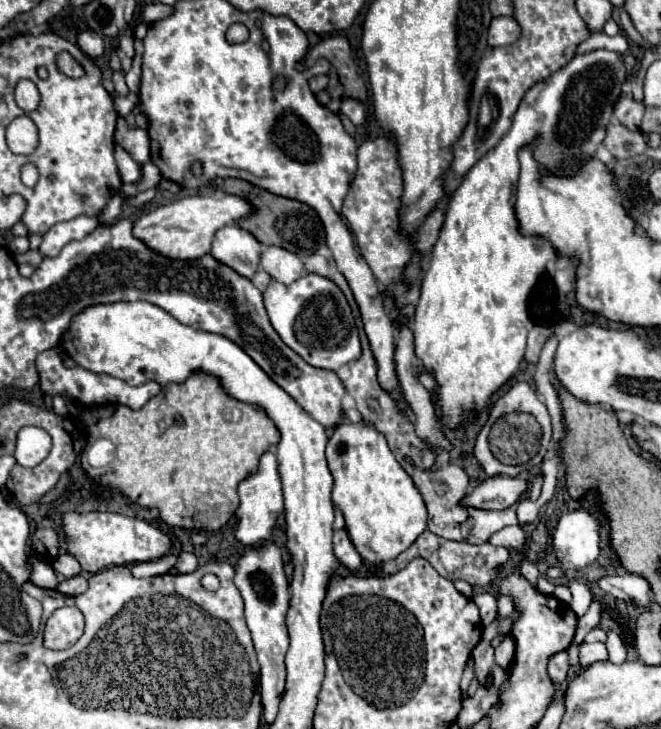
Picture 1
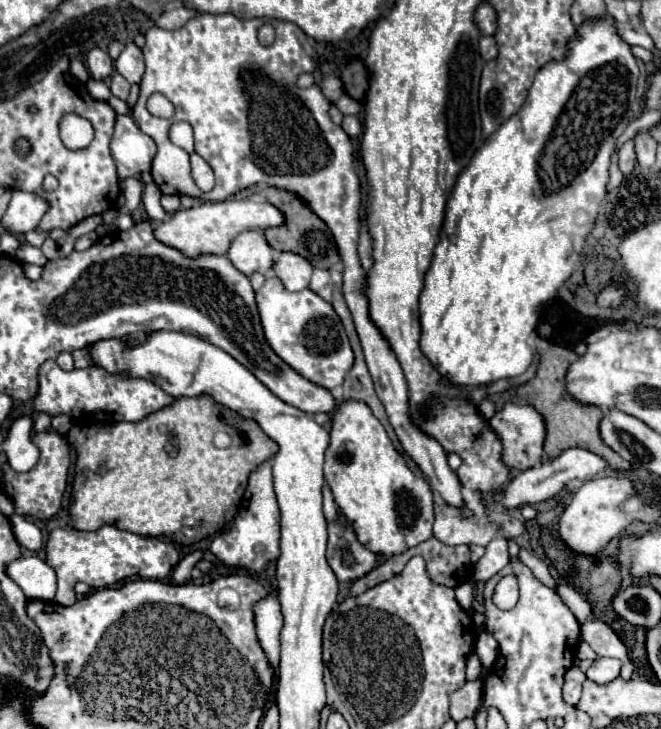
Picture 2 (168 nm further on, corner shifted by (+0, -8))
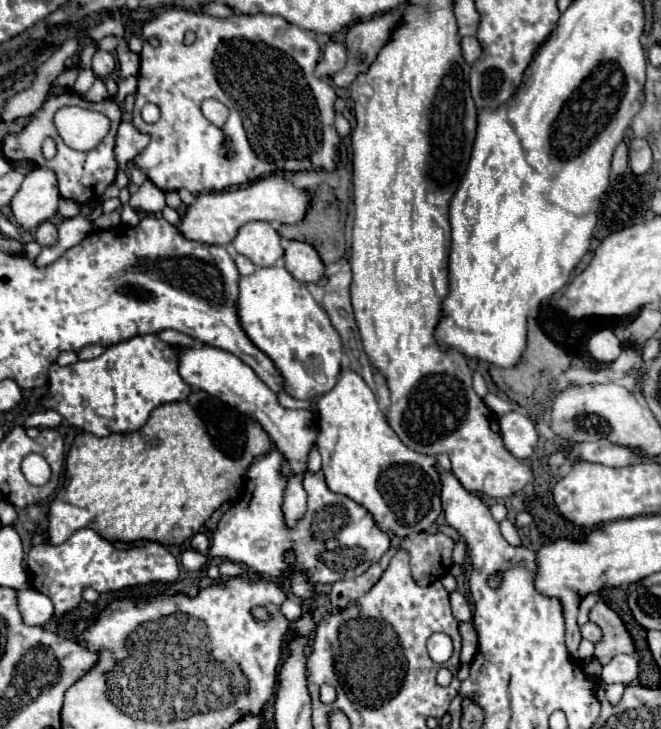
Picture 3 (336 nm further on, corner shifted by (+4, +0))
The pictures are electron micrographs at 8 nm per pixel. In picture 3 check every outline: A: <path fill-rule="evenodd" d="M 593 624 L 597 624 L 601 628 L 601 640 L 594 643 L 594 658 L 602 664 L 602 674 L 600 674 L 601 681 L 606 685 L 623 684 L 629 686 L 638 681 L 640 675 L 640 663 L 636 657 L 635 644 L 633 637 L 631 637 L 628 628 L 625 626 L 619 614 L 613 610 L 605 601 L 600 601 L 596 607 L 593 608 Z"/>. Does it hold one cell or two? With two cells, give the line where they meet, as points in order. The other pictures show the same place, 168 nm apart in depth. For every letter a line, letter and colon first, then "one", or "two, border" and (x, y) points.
A: two, border (635, 655), (619, 653), (602, 666)

